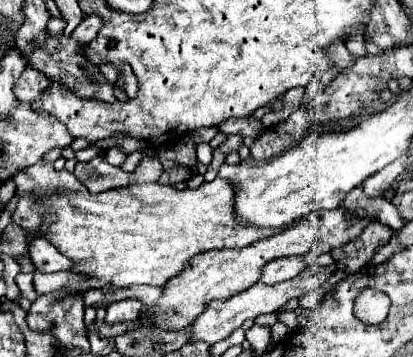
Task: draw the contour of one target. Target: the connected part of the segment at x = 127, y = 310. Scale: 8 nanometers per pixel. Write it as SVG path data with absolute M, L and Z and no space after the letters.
M126 298L122 302L112 302L108 306L106 322L116 324L116 322L132 322L138 318L138 312L142 310L142 302L138 298Z

